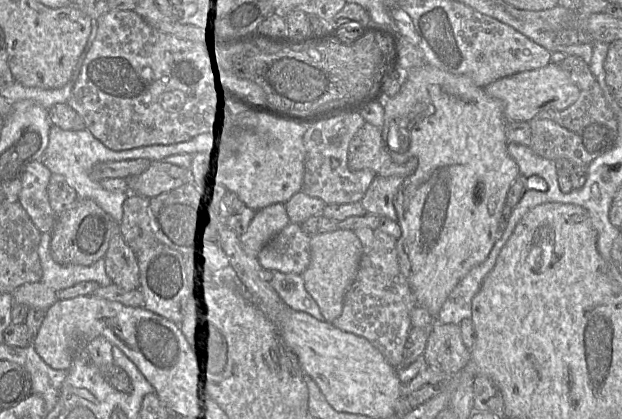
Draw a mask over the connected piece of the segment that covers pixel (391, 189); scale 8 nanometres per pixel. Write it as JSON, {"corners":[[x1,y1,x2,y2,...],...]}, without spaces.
{"corners":[[377,176,360,201,367,214,398,221,394,198,405,177]]}

